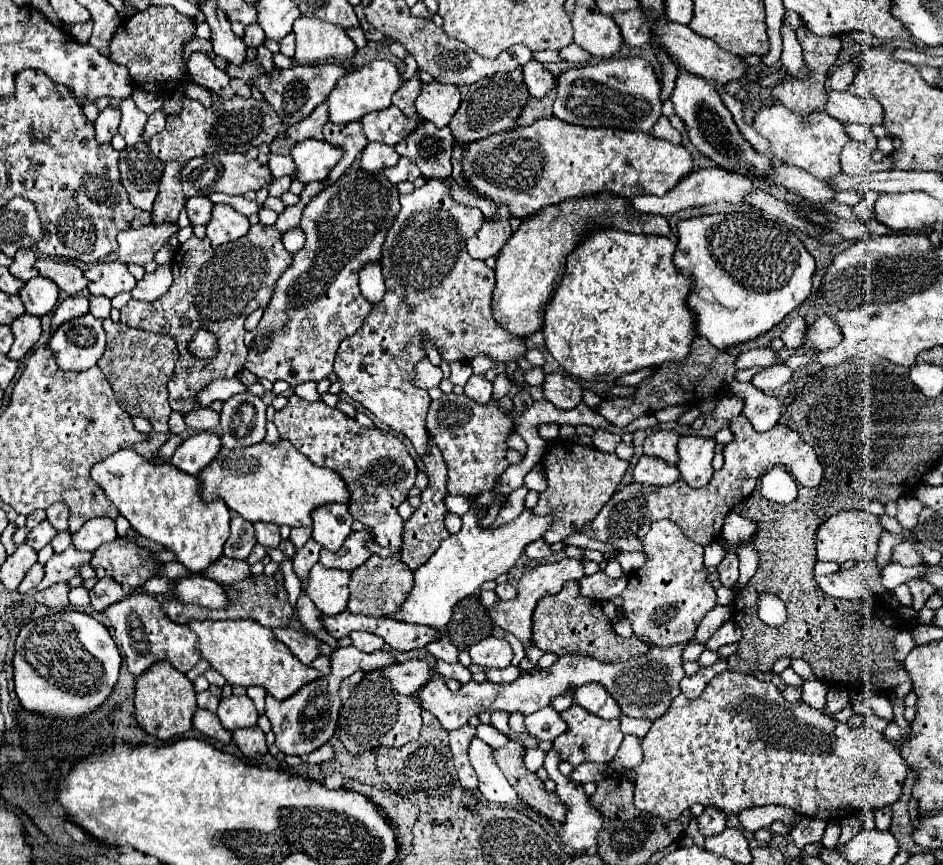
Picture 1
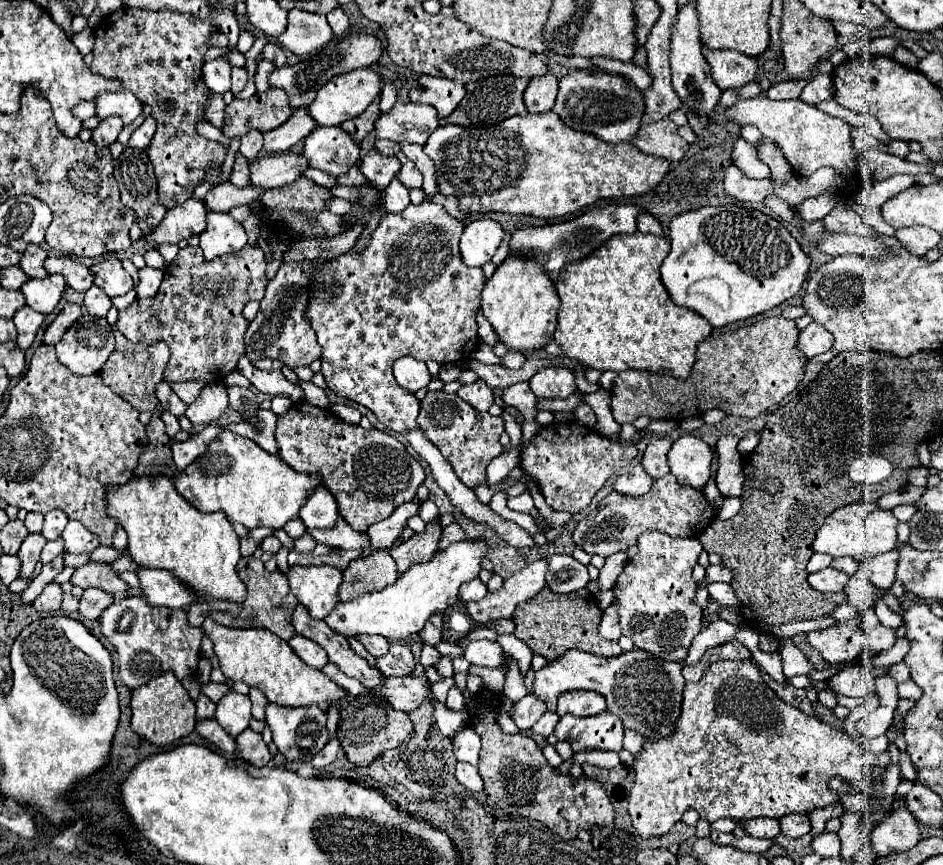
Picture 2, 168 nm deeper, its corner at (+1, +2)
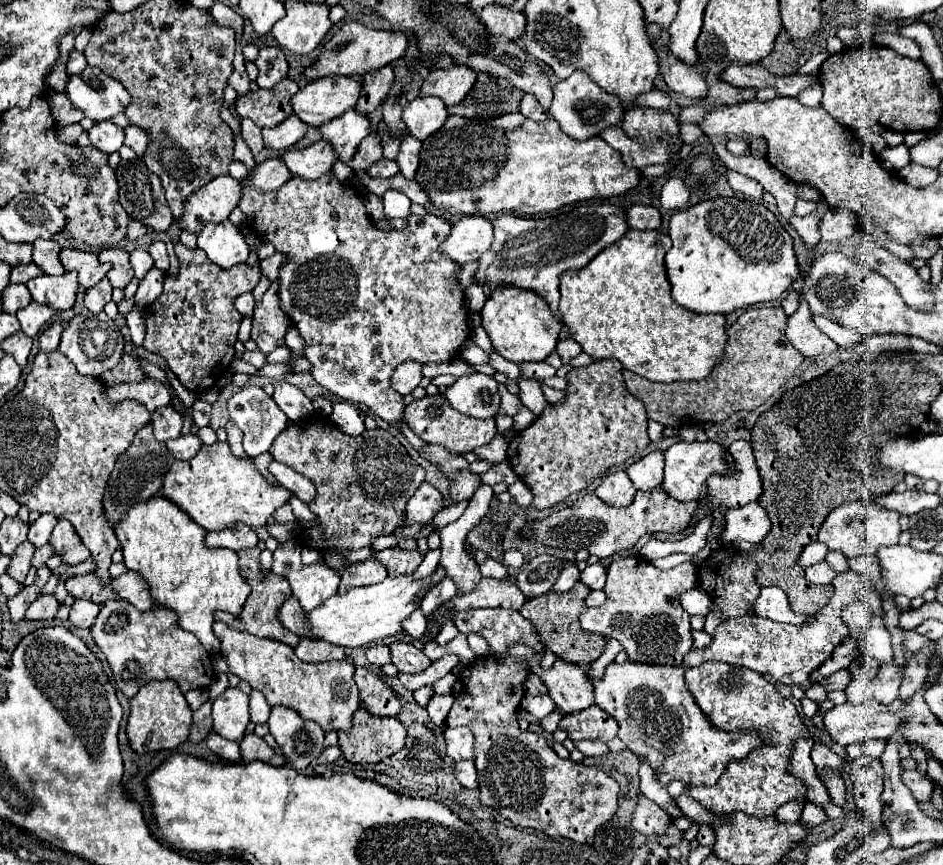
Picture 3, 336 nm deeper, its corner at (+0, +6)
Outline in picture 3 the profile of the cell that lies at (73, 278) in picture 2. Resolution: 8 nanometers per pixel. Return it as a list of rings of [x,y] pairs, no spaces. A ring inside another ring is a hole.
[[[62,249],[60,251],[60,261],[62,261],[66,271],[76,271],[78,273],[78,281],[86,289],[94,287],[110,271],[110,265],[100,263],[98,255],[96,253],[88,253],[88,251]]]

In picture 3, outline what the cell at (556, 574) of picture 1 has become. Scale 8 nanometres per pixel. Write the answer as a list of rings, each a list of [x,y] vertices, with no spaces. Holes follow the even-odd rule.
[[[480,579],[480,583],[470,593],[456,593],[452,597],[456,611],[466,609],[482,609],[482,607],[504,607],[504,609],[520,609],[524,605],[526,597],[516,587],[516,583],[510,581],[498,581],[498,579]]]

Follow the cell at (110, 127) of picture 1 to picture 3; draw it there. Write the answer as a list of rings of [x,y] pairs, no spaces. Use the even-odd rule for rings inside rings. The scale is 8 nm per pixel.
[[[112,121],[94,123],[94,127],[88,131],[88,139],[94,147],[98,147],[100,151],[104,151],[108,155],[118,151],[124,145],[124,133]]]

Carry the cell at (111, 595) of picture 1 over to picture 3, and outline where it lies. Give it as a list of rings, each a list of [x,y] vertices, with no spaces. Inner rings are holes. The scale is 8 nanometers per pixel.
[[[76,599],[74,605],[70,607],[70,615],[68,621],[74,627],[92,627],[96,621],[96,615],[100,611],[100,605],[94,605],[88,599]]]

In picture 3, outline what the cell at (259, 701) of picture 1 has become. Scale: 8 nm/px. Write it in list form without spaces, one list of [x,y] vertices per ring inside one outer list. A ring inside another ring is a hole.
[[[252,691],[250,693],[250,721],[258,725],[258,723],[266,723],[268,717],[270,717],[270,705],[266,703],[264,695],[260,691]]]

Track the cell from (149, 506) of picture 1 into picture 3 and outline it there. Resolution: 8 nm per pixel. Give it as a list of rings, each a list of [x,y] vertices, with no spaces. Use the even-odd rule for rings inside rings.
[[[160,495],[134,505],[116,527],[116,537],[122,545],[124,565],[150,585],[152,601],[158,607],[172,609],[178,615],[180,629],[194,633],[208,653],[218,653],[220,639],[212,629],[214,613],[226,611],[236,615],[250,595],[250,587],[238,571],[238,555],[232,549],[206,547],[206,531],[182,513],[178,505]]]

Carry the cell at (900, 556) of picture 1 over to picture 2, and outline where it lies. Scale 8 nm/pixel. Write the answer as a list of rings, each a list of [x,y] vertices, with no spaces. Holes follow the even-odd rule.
[[[899,547],[891,549],[889,553],[883,553],[883,555],[877,555],[877,557],[869,559],[869,561],[859,563],[859,569],[867,573],[869,581],[875,587],[879,587],[881,591],[887,591],[887,589],[891,589],[891,581],[895,579],[897,553],[899,553]]]

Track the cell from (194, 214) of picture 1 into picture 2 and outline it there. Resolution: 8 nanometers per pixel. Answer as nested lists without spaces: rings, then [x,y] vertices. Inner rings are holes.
[[[223,183],[223,185],[215,185],[203,199],[205,209],[209,211],[229,211],[231,207],[237,205],[249,205],[253,201],[257,201],[261,197],[261,189],[257,187],[235,187],[233,183]]]

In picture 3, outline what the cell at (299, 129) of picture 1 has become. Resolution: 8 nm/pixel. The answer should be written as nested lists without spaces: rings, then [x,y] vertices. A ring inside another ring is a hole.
[[[290,115],[286,121],[282,121],[278,127],[272,129],[262,129],[262,139],[264,139],[264,147],[266,149],[288,149],[292,147],[298,139],[302,139],[306,135],[306,125],[302,121],[298,121],[298,117]]]

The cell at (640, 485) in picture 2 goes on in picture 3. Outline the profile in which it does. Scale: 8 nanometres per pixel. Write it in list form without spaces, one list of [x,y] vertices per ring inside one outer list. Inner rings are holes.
[[[616,471],[608,475],[598,487],[596,487],[596,497],[600,497],[606,505],[610,507],[626,507],[634,501],[636,489],[630,483],[628,475],[624,471]]]

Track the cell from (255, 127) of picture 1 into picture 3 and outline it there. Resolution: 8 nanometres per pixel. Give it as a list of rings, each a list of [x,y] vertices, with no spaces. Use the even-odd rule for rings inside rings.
[[[282,79],[272,89],[258,89],[254,93],[246,93],[238,99],[236,111],[240,117],[252,119],[260,129],[276,127],[286,117],[292,115],[290,97],[298,91],[298,83],[292,79]]]

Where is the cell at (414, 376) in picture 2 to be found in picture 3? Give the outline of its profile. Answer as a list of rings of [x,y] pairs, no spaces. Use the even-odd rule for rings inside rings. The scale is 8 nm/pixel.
[[[404,361],[394,369],[392,389],[398,391],[400,395],[408,395],[418,387],[420,381],[422,381],[422,365],[416,361]]]

